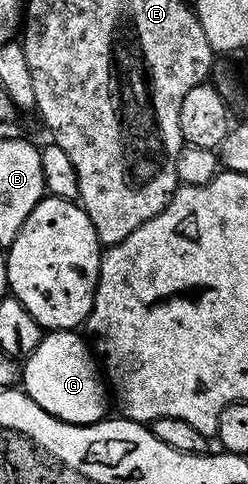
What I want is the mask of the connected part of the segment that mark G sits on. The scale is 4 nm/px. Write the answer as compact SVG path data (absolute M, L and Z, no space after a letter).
M55 330L45 333L38 348L25 359L22 366L22 388L40 408L61 422L86 426L101 421L104 411L106 386L100 377L97 359L91 347L78 336L77 331Z

